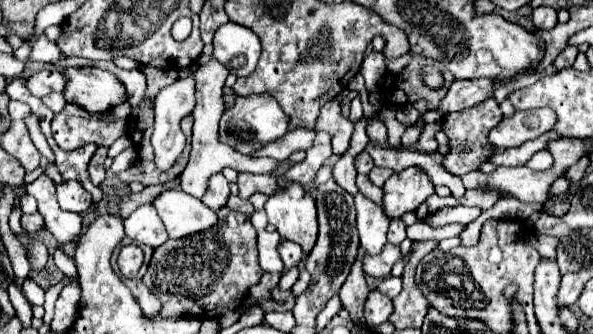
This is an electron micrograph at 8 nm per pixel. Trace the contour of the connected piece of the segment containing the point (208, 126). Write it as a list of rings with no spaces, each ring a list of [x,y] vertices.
[[[211,60],[203,66],[199,66],[197,70],[191,71],[190,69],[183,68],[178,70],[180,76],[192,76],[197,84],[197,90],[195,90],[195,98],[197,98],[197,106],[193,110],[193,118],[195,118],[195,124],[193,124],[193,148],[191,148],[191,156],[189,156],[189,164],[187,168],[183,170],[181,174],[181,190],[195,196],[195,198],[201,198],[207,190],[207,180],[211,174],[217,174],[221,172],[225,166],[231,166],[235,168],[237,172],[255,172],[255,174],[269,174],[277,168],[277,162],[271,160],[271,158],[257,158],[257,156],[243,156],[239,152],[235,152],[235,148],[231,146],[225,146],[217,140],[217,128],[219,128],[219,118],[221,114],[225,112],[225,100],[223,100],[223,84],[225,84],[225,78],[229,72],[223,70],[223,66],[217,62],[217,60]]]

